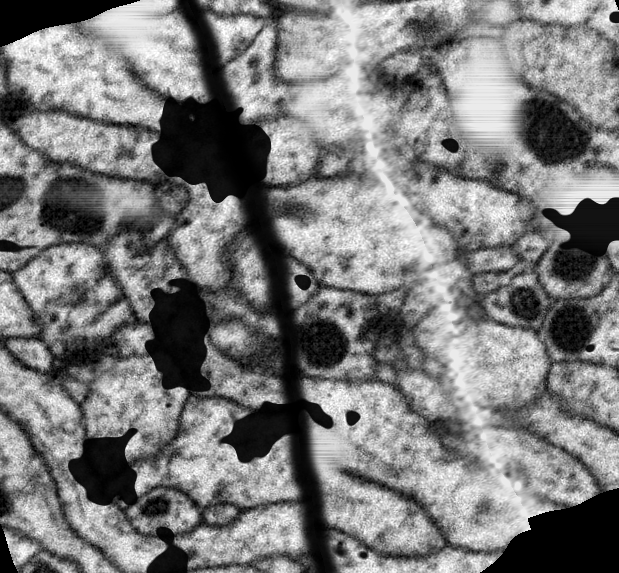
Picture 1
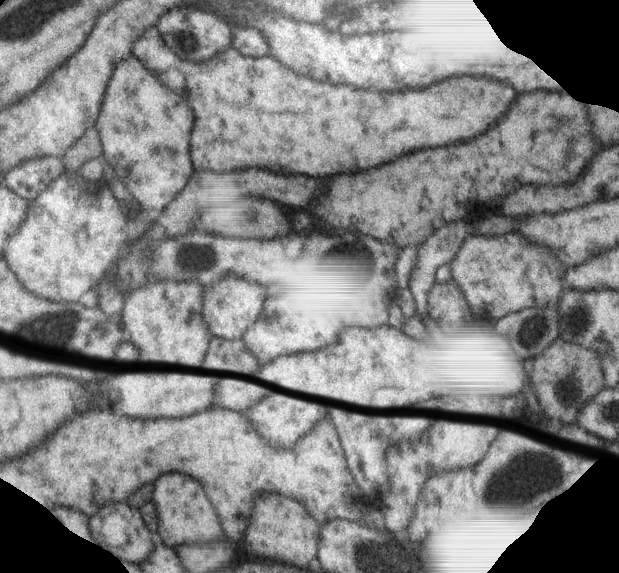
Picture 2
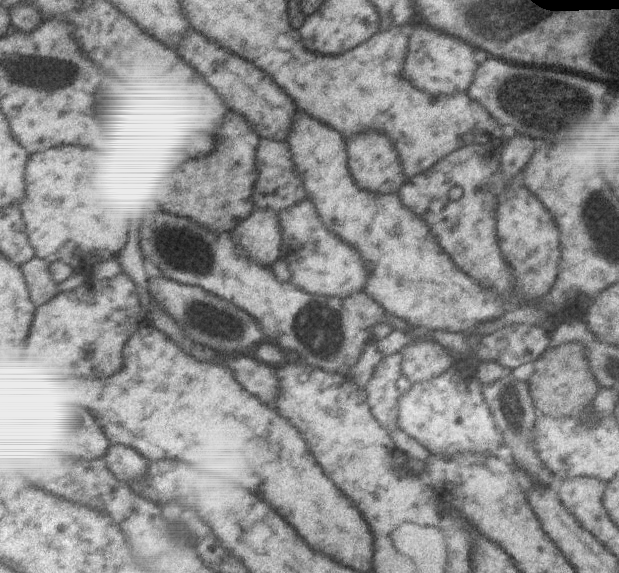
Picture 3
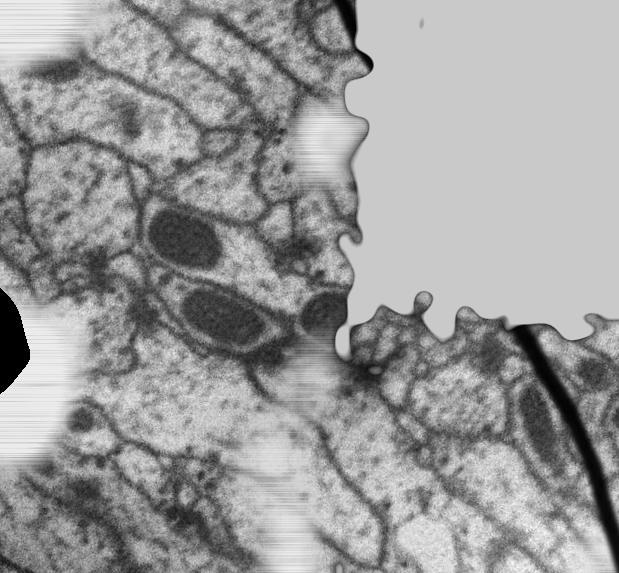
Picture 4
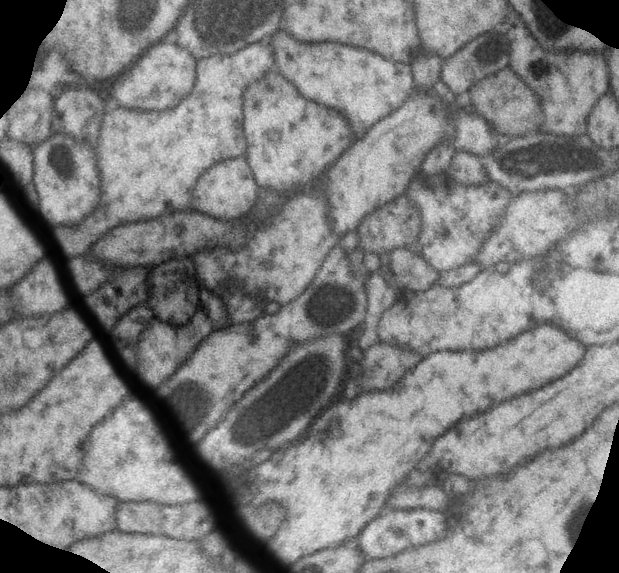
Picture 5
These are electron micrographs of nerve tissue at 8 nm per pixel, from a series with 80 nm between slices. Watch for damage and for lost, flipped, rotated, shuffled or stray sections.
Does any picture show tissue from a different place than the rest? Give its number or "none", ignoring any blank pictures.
none

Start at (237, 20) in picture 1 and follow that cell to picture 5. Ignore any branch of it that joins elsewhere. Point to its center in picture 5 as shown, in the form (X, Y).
(70, 192)

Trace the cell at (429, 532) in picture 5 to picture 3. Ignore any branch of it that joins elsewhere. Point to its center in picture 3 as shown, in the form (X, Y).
(123, 462)

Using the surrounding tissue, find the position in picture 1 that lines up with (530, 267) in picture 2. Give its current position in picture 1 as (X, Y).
(505, 372)

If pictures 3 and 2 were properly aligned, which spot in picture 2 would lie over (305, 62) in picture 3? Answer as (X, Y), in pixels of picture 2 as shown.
(178, 454)

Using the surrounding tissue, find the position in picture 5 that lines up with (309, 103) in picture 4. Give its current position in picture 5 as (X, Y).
(123, 242)

